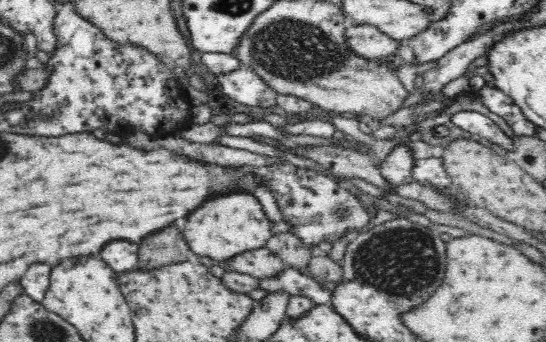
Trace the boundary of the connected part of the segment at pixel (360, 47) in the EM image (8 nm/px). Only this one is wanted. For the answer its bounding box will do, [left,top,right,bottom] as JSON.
[346,24,403,60]

